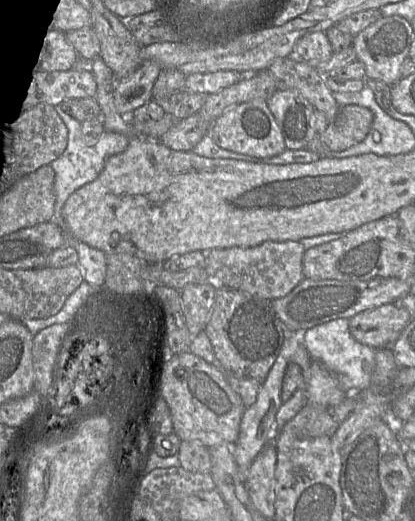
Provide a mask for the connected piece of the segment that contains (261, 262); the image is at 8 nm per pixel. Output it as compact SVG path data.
M265 241L254 247L217 248L206 253L205 270L218 285L241 290L259 298L278 299L288 295L304 279L302 260L305 250L299 241Z

